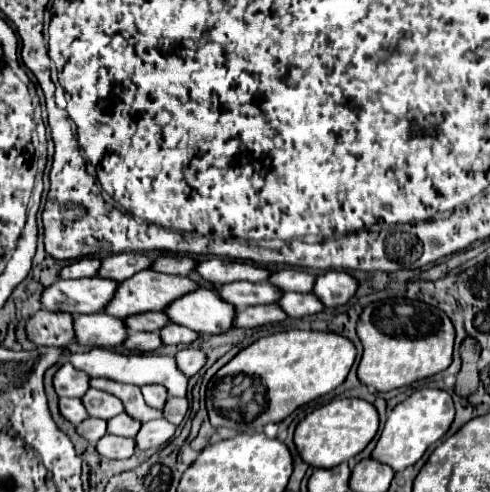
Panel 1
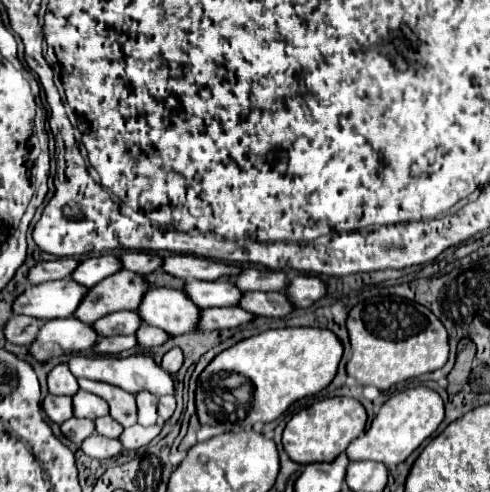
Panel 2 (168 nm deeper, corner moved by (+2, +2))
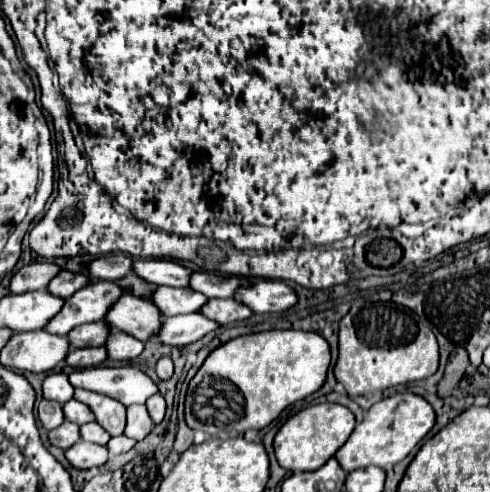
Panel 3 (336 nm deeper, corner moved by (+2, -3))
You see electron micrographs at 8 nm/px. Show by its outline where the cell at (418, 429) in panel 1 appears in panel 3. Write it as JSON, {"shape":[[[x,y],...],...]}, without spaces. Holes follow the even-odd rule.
{"shape":[[[396,393],[378,401],[370,411],[366,411],[364,421],[356,425],[348,441],[338,449],[336,459],[344,471],[354,471],[360,467],[376,465],[380,469],[390,469],[400,463],[434,427],[436,413],[432,405],[414,393]]]}

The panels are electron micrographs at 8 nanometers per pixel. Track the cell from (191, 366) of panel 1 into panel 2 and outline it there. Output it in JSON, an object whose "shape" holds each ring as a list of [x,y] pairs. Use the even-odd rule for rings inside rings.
{"shape":[[[172,348],[172,350],[168,350],[168,352],[164,354],[164,358],[162,358],[162,368],[164,368],[166,372],[170,372],[170,374],[176,374],[176,372],[180,370],[182,362],[184,362],[182,350],[180,350],[180,348]]]}

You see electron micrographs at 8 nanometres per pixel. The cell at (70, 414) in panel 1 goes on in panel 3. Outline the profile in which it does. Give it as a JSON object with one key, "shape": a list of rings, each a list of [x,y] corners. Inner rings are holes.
{"shape":[[[42,399],[40,405],[38,405],[38,419],[40,419],[40,423],[42,423],[48,431],[60,427],[62,421],[64,421],[62,405],[58,405],[58,403],[54,403],[54,401],[48,401],[48,399]]]}

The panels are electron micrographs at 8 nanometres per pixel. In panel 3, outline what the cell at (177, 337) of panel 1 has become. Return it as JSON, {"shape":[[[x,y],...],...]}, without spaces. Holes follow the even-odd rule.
{"shape":[[[114,329],[106,341],[106,349],[108,349],[108,359],[124,361],[138,357],[144,351],[144,343],[138,341],[136,337],[128,337],[128,333]]]}

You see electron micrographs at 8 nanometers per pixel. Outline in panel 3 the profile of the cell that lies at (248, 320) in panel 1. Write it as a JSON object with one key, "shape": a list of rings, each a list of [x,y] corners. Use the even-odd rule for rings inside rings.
{"shape":[[[202,313],[176,315],[176,317],[164,317],[162,329],[156,335],[156,339],[174,347],[182,347],[202,339],[204,335],[216,329],[218,329],[218,323],[210,321],[208,317],[202,317]]]}

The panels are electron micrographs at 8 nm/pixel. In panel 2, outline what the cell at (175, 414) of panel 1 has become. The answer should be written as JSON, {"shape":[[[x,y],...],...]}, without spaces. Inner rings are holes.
{"shape":[[[160,396],[158,398],[158,416],[160,416],[160,420],[168,420],[172,416],[174,408],[176,408],[174,396]]]}

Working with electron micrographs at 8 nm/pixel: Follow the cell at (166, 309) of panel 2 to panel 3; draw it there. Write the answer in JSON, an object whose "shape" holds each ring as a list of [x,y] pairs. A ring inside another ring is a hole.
{"shape":[[[124,293],[108,311],[106,321],[114,329],[120,329],[140,341],[148,341],[162,325],[162,313],[152,301]]]}

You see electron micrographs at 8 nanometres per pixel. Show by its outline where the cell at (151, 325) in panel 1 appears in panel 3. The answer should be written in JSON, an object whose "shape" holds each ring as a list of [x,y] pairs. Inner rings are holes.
{"shape":[[[98,321],[98,323],[88,323],[88,325],[80,325],[78,329],[72,329],[68,339],[74,349],[100,347],[106,343],[108,335],[110,335],[110,325],[106,325],[106,321]]]}

